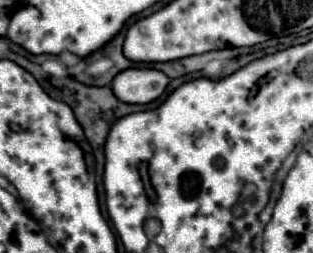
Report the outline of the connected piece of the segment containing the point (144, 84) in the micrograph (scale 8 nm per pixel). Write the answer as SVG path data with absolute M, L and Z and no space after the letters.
M127 68L113 82L113 94L127 104L147 104L159 98L167 88L167 76L155 68Z

